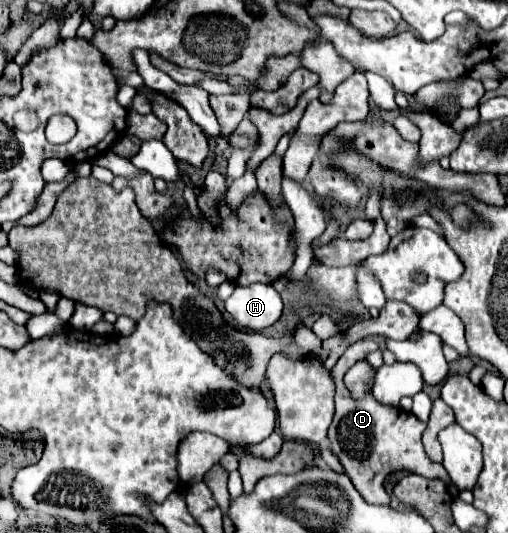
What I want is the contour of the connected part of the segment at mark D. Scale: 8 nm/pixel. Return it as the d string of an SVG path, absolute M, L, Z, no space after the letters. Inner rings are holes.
M372 338L354 342L332 368L332 378L336 384L336 414L328 428L328 440L332 444L332 454L340 460L340 464L344 466L356 490L364 494L364 500L370 504L384 504L384 506L390 504L390 498L384 490L384 480L388 474L404 470L404 468L418 468L418 474L424 478L444 480L452 496L458 496L458 488L452 484L452 480L448 480L444 466L432 462L424 452L424 446L422 446L422 432L426 428L424 422L420 422L414 414L404 412L402 408L380 404L372 396L372 392L364 394L364 398L352 398L348 388L344 386L342 378L346 370L350 370L352 364L356 362L366 360L366 356L376 350L380 348Z

